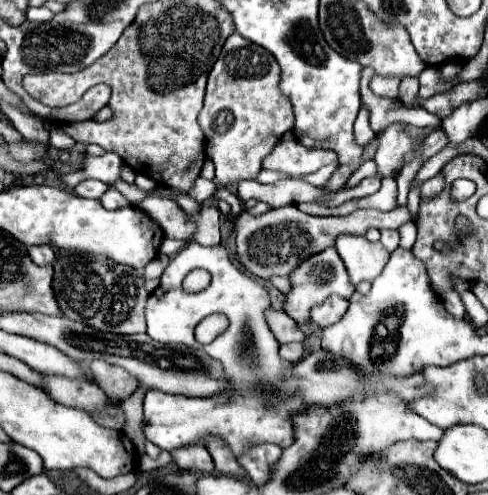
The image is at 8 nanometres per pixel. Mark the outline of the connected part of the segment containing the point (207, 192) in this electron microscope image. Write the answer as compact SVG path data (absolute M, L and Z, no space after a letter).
M198 177L196 183L194 183L194 187L186 195L190 195L194 201L206 201L206 199L212 197L214 189L216 189L216 185L212 181L208 181L204 177Z

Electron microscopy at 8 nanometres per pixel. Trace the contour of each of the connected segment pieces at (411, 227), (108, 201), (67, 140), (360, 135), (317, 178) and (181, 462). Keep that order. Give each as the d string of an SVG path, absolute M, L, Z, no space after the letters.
M408 221L408 223L398 227L398 233L400 233L400 247L410 249L412 241L416 239L416 225L412 221Z
M110 187L100 201L102 201L102 205L104 205L106 209L120 209L120 207L124 207L124 205L130 205L130 201L128 201L120 191L116 191L114 187Z
M56 127L56 129L50 131L50 145L52 147L56 147L56 149L72 149L74 143L76 141L68 133L64 133L60 127Z
M362 107L358 113L358 119L354 123L354 141L356 145L366 145L374 137L374 131L368 125L368 111Z
M334 161L334 163L322 167L317 172L309 174L307 176L298 177L298 179L302 179L316 187L322 188L324 187L324 185L326 185L326 183L328 183L330 177L332 176L334 171L338 168L338 166L339 166L338 161Z
M186 445L184 449L174 449L170 451L174 463L180 469L192 469L192 471L206 471L212 473L214 471L214 463L210 453L206 451L206 447L202 445Z

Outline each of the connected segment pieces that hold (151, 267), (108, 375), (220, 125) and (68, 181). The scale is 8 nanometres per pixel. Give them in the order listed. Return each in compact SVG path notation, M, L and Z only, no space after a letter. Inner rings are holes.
M156 255L148 265L146 265L146 269L144 269L144 275L146 275L146 279L154 279L154 277L160 277L162 273L164 273L164 269L168 267L168 263L170 263L170 257L166 257L166 255Z
M92 361L90 369L94 371L94 375L96 375L100 387L104 389L104 393L116 397L118 401L128 397L138 387L136 377L132 377L128 371L114 367L114 365L108 365L104 361Z
M238 33L226 39L208 75L204 109L200 111L202 129L210 143L206 153L214 161L218 185L226 187L242 179L256 179L262 169L262 159L294 127L292 105L280 93L278 81L280 67L264 47L254 45Z
M110 151L110 153L102 155L102 157L84 155L82 169L62 175L62 183L68 185L68 187L76 187L78 181L92 177L92 179L100 179L100 181L104 181L108 185L114 185L116 181L122 179L120 173L122 173L122 159L116 153Z

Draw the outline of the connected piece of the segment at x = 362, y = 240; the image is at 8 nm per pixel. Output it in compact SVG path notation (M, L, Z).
M348 233L336 237L336 251L344 261L354 287L362 281L374 281L390 257L382 243L372 243L364 235L352 237Z

